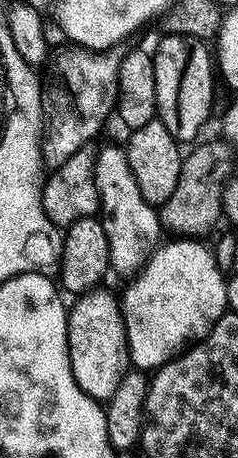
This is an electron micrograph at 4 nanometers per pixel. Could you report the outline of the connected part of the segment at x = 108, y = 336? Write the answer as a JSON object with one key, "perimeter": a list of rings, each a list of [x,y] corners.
{"perimeter":[[[93,290],[85,292],[79,297],[76,305],[71,305],[68,314],[68,353],[70,354],[70,366],[78,386],[90,394],[90,398],[106,402],[118,390],[118,382],[130,370],[130,361],[128,358],[128,334],[124,325],[124,310],[121,301],[112,292],[100,292]]]}

